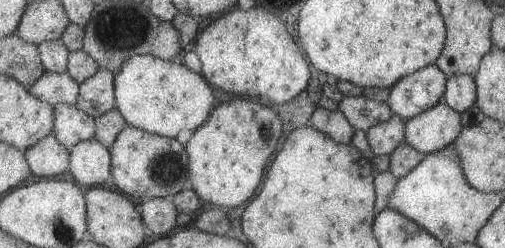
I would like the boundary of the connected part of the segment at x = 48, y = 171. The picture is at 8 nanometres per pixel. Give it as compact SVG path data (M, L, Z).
M51 134L26 152L32 173L40 178L54 178L71 170L71 152Z

